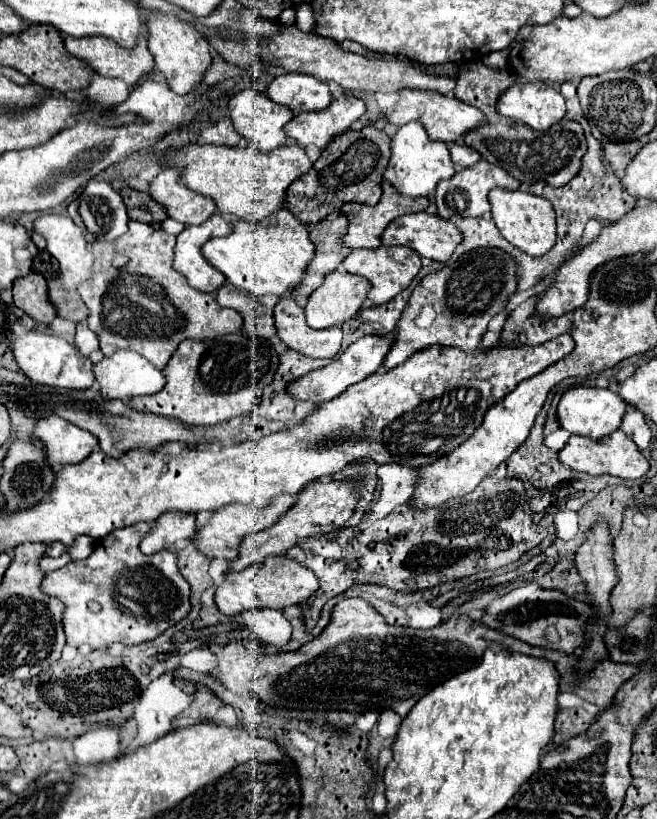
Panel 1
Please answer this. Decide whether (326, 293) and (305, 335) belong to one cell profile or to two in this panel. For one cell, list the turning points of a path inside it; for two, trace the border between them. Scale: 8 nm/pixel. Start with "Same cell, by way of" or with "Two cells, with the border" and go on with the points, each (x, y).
Two cells, with the border (304, 308), (304, 315), (307, 324), (311, 326), (311, 328), (314, 328), (315, 330), (324, 330), (325, 328), (332, 328), (335, 326), (342, 327)

